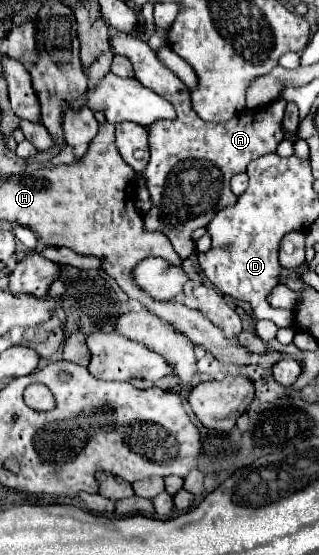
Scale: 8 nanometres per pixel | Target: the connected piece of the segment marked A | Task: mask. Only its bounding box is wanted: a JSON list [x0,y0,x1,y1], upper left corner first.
[111,33,287,259]

